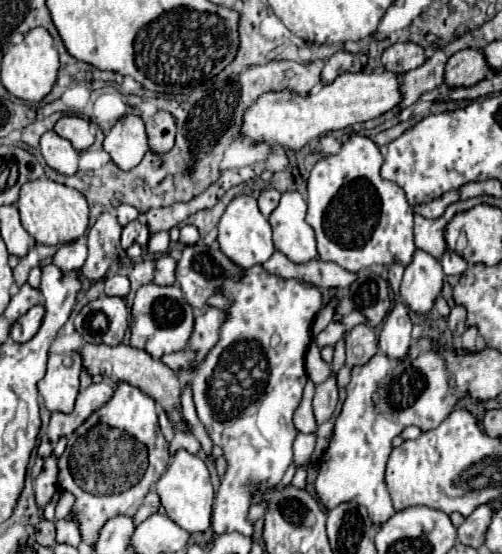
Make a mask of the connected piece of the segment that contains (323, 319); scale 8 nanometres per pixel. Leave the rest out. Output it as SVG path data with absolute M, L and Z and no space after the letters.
M332 300L326 308L322 308L322 312L318 314L318 318L316 318L316 322L314 322L314 326L312 326L312 334L316 336L316 334L320 334L320 330L324 328L324 326L328 326L330 324L330 316L334 316L334 306L336 306L336 300Z

